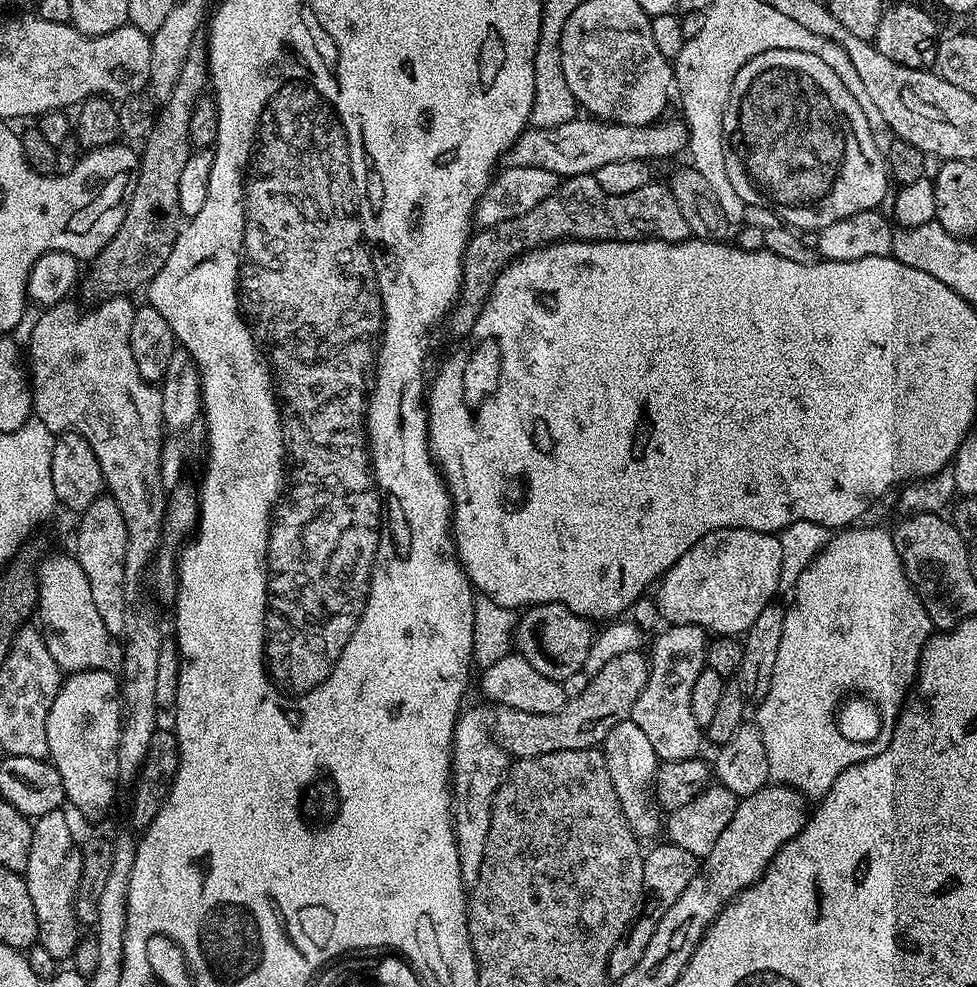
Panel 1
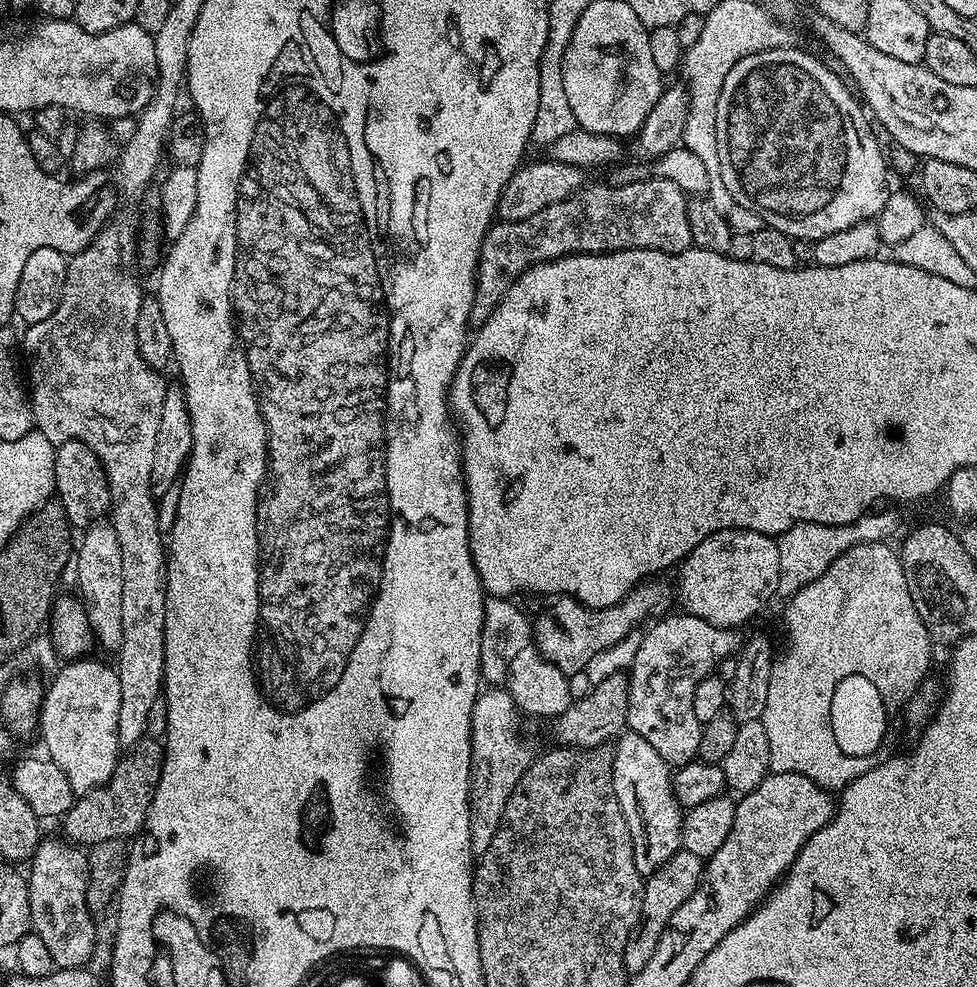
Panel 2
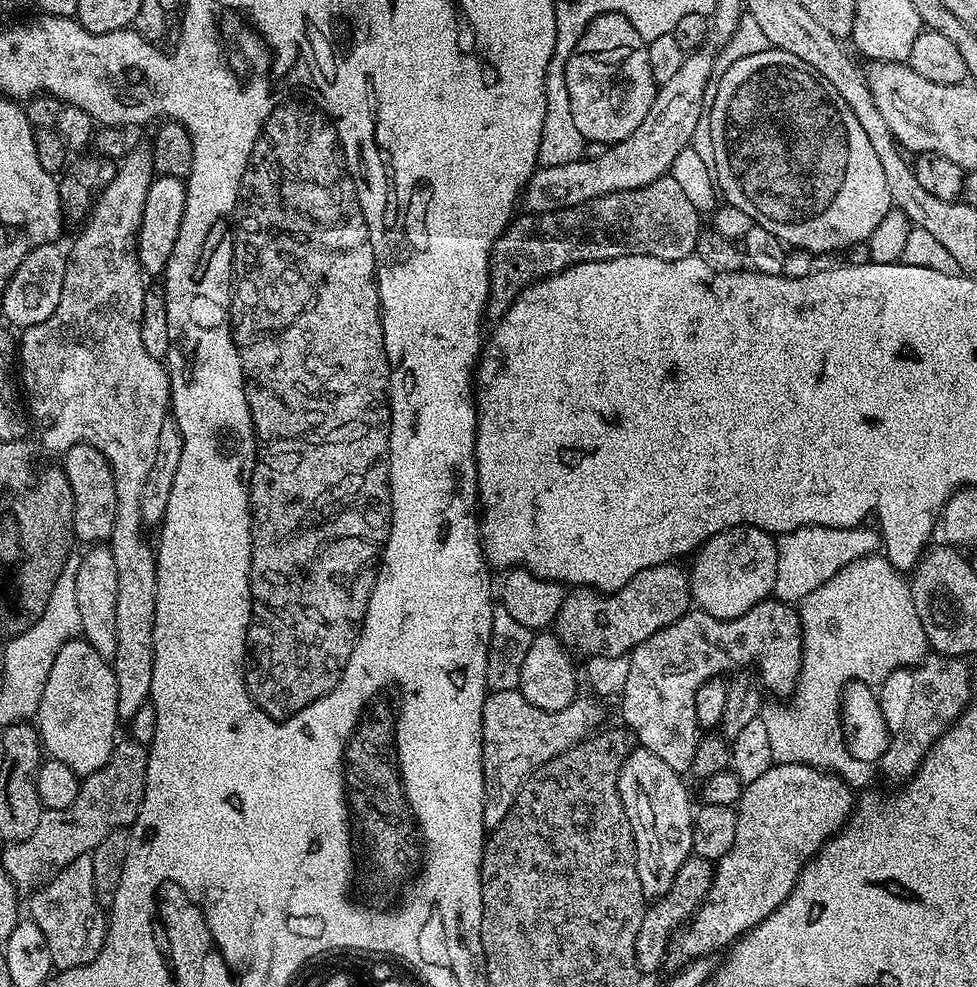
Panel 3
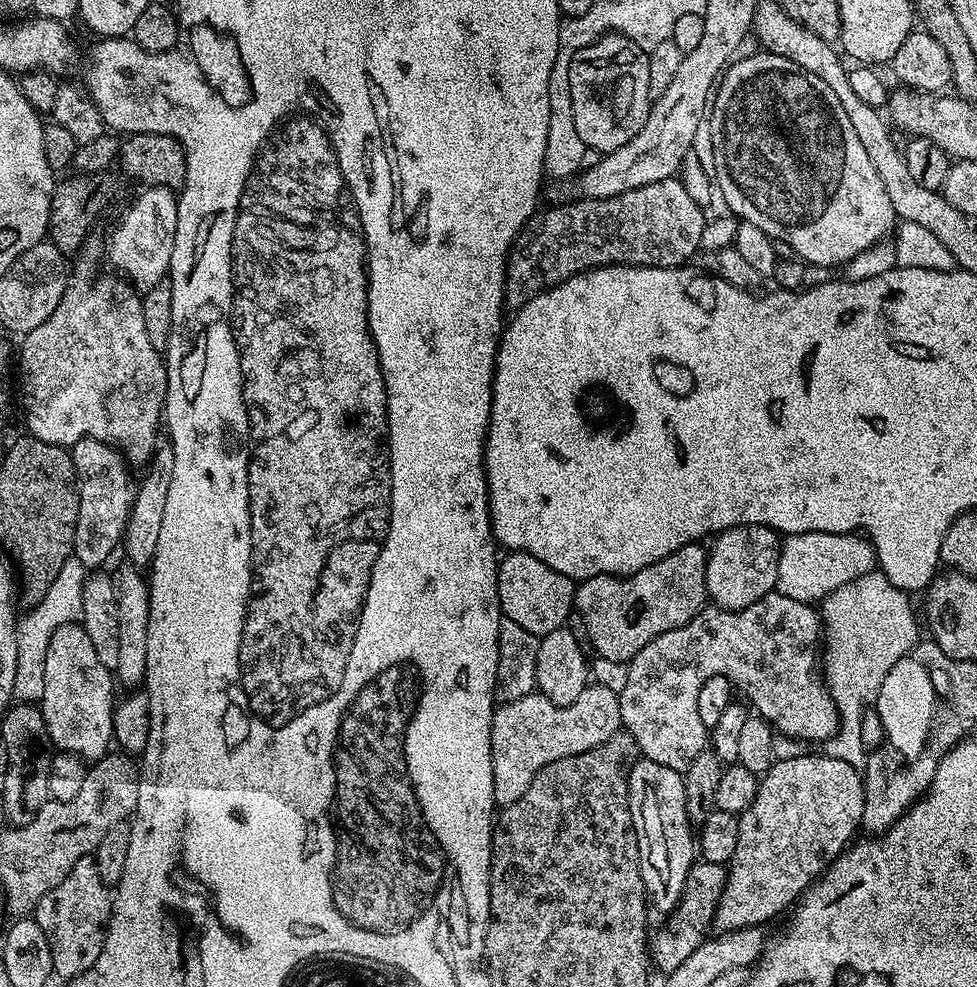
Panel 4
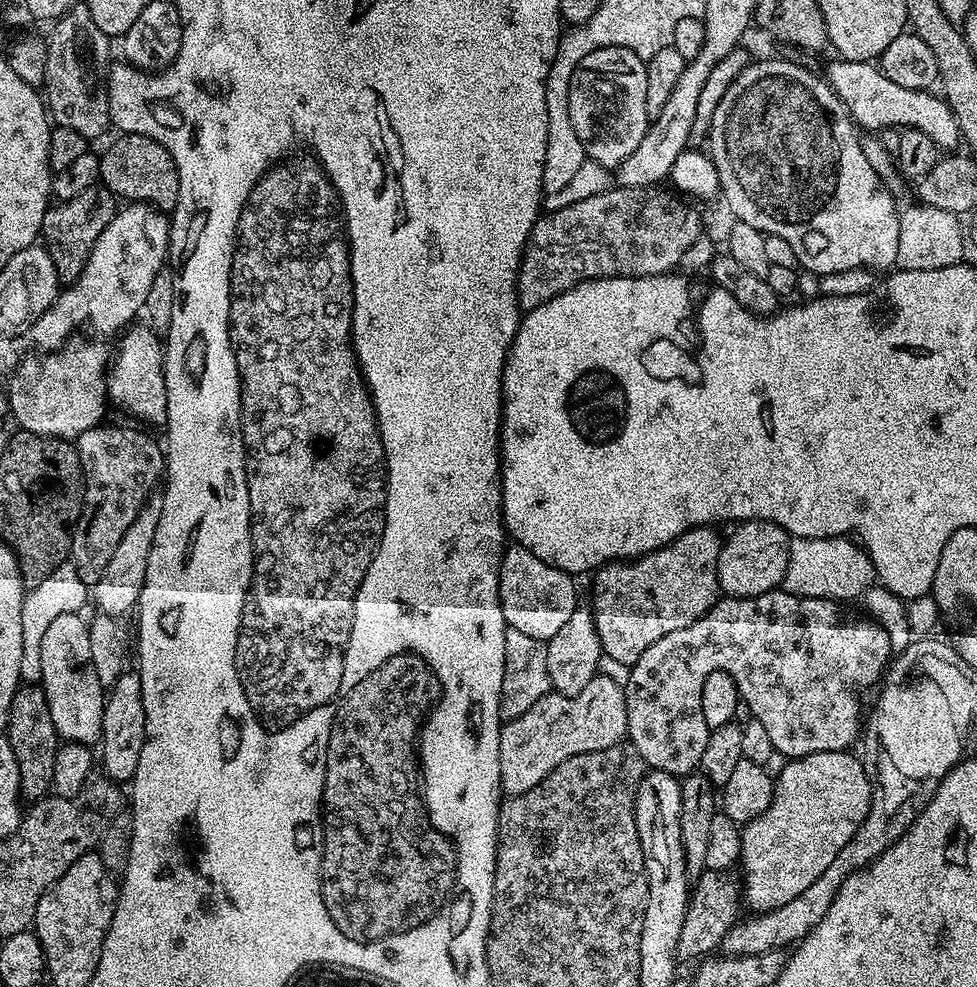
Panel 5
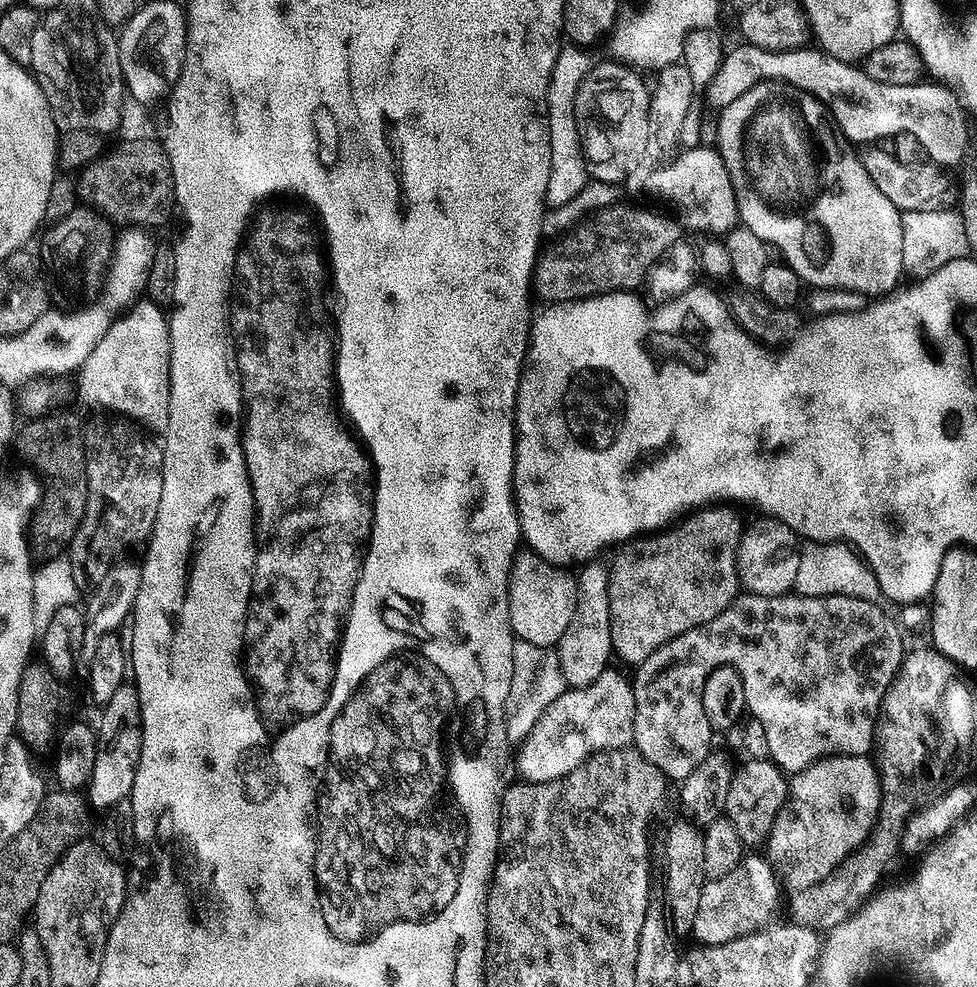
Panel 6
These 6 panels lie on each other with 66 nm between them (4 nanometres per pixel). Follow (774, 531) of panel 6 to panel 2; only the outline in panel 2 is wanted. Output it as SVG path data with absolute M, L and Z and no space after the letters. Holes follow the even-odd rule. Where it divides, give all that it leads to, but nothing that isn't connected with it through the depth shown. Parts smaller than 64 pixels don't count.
M723 528L710 534L679 565L680 581L675 581L674 592L683 611L690 616L697 616L719 628L739 629L740 624L752 620L764 608L768 599L776 596L778 586L778 546L773 537L741 528Z

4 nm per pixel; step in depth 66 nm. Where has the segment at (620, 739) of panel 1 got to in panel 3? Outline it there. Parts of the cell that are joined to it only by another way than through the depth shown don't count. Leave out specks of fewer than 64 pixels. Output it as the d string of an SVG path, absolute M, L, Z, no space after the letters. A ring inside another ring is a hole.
M639 746L627 756L619 772L619 797L622 798L623 809L630 819L631 832L635 840L638 880L642 884L645 899L648 900L661 899L669 892L682 863L693 853L694 808L690 806L690 796L683 780L684 778L663 762L662 758Z

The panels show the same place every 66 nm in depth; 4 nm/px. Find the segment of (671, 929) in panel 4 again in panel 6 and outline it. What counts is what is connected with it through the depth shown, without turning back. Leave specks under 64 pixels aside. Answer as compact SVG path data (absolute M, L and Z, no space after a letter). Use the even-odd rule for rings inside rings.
M745 855L743 860L717 880L705 880L702 886L698 914L694 917L691 938L697 945L725 944L739 936L749 936L759 931L772 916L776 903L780 900L781 885L778 877L772 870L763 855Z

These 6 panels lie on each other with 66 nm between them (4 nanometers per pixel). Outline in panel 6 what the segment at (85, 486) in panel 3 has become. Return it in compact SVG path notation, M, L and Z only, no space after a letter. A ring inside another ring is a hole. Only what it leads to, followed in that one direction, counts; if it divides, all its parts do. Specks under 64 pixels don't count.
M96 414L85 428L84 461L86 462L86 510L66 556L72 561L73 578L83 581L85 576L89 582L95 581L112 569L113 564L131 544L147 541L152 535L152 527L158 518L158 502L162 502L162 474L164 473L164 450L156 444L151 435L145 434L132 420L117 418L112 414Z

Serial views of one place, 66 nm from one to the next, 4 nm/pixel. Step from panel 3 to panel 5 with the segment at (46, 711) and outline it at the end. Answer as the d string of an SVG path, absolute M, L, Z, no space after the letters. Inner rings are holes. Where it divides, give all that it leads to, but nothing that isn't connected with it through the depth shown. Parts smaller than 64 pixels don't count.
M80 612L64 613L51 623L42 639L42 674L41 681L46 702L50 706L50 718L54 718L54 730L61 741L69 744L95 745L102 734L102 716L106 689L98 682L98 673L90 662L89 621L83 620Z

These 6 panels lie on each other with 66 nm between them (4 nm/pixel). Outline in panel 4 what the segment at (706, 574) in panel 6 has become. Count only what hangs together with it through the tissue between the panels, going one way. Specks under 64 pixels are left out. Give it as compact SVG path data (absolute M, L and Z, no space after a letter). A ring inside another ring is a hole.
M703 543L687 544L674 554L662 558L662 562L654 562L632 576L595 576L589 580L581 580L575 585L575 611L580 611L584 619L584 632L588 635L587 643L596 647L596 652L604 660L612 664L627 665L634 659L642 646L650 646L654 638L666 634L666 630L674 630L678 626L686 626L690 618L694 618L709 603L706 590L706 562L708 554Z

